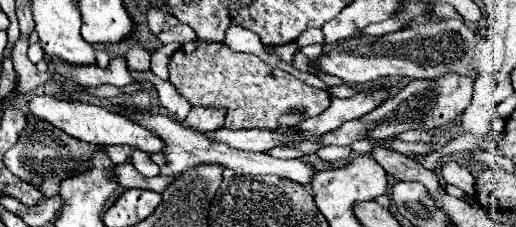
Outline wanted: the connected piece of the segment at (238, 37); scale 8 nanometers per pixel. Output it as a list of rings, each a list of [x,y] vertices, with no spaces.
[[[231,26],[231,28],[227,28],[227,32],[225,32],[225,44],[231,46],[231,50],[251,52],[251,54],[263,58],[263,60],[265,60],[267,64],[271,64],[271,66],[279,66],[279,68],[283,68],[283,70],[287,70],[287,72],[293,72],[293,70],[291,70],[287,64],[283,64],[277,56],[267,54],[263,42],[255,36],[255,32],[251,32],[251,30],[243,28],[243,26]]]

